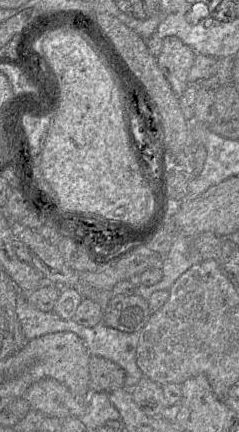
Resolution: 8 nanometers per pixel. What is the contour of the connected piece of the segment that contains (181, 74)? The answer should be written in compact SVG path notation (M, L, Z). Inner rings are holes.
M178 37L163 38L162 48L156 60L177 97L188 87L188 73L196 55L195 51Z

